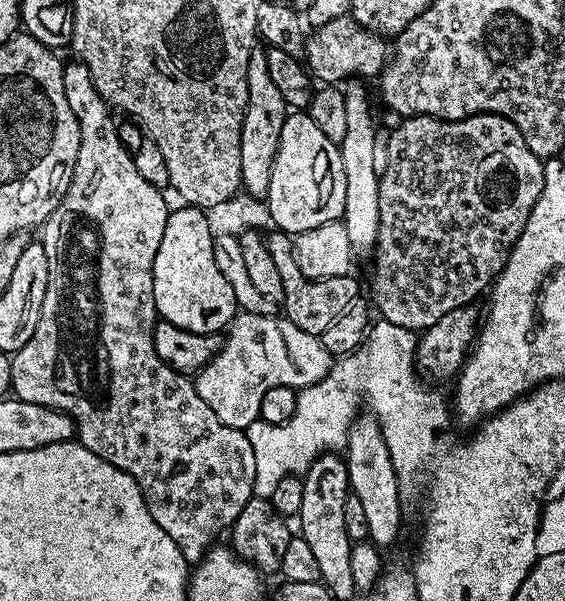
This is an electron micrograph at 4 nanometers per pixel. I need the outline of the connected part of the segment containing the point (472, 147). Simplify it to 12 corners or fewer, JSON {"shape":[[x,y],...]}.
{"shape":[[498,114],[409,116],[373,298],[422,332],[505,269],[545,162]]}

